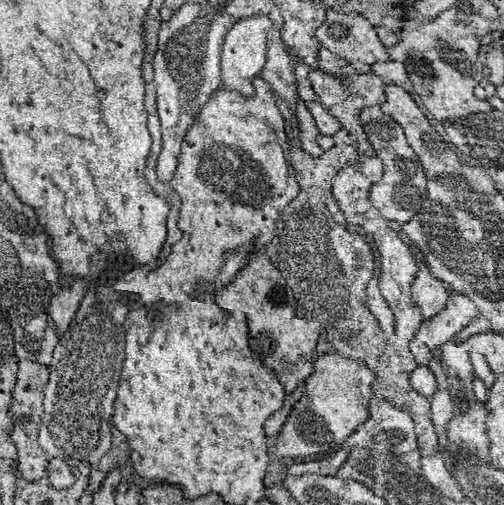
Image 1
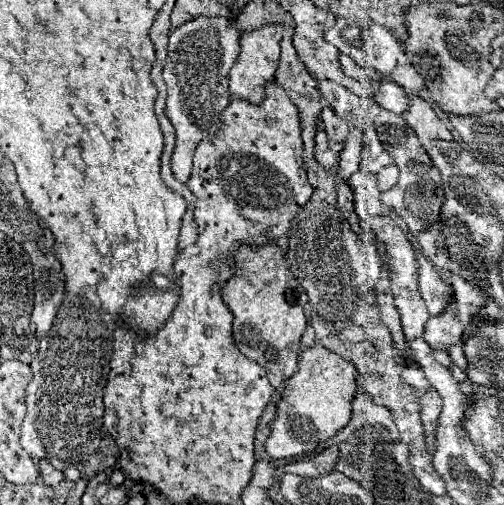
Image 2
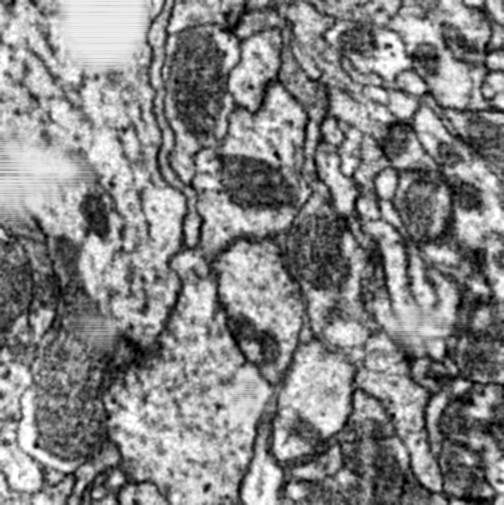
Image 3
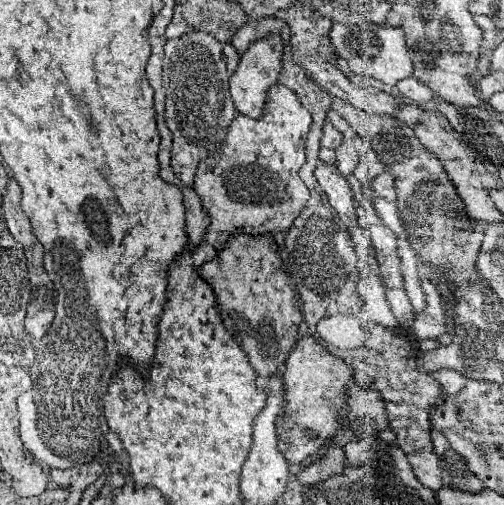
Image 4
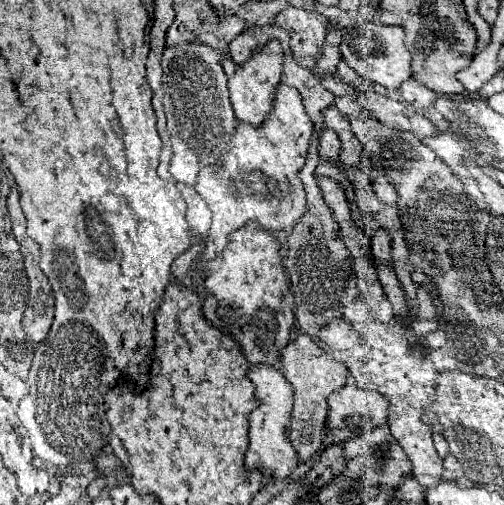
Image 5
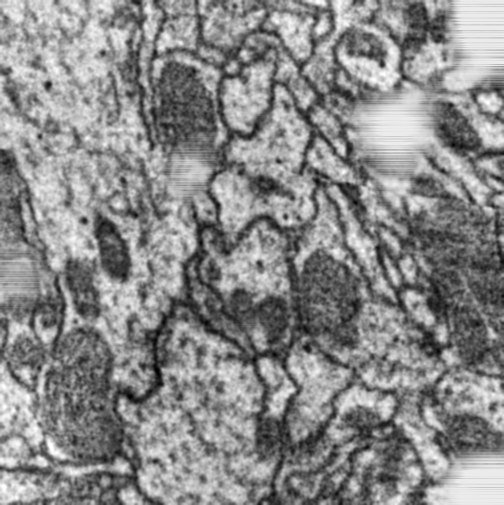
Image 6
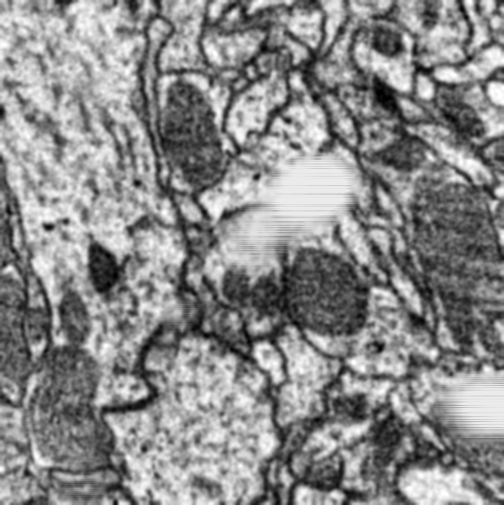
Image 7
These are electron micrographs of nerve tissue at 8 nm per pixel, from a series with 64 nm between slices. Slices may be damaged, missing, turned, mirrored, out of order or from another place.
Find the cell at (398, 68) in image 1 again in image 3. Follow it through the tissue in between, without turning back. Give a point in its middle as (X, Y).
(409, 83)

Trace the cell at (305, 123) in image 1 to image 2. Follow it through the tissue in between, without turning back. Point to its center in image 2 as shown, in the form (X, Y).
(328, 159)

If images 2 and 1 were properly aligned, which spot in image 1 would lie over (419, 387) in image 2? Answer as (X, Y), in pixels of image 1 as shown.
(433, 389)

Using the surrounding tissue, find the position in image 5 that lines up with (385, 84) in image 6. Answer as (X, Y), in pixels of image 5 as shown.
(394, 85)

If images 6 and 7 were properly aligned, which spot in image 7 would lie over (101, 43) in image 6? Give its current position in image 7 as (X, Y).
(107, 53)

